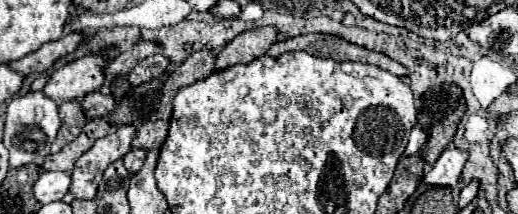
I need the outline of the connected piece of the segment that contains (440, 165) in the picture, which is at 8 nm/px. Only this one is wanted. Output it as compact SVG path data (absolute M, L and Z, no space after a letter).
M455 146L445 148L445 152L437 158L433 168L423 176L423 184L455 188L459 184L459 176L465 162L467 162L467 152L461 152Z

